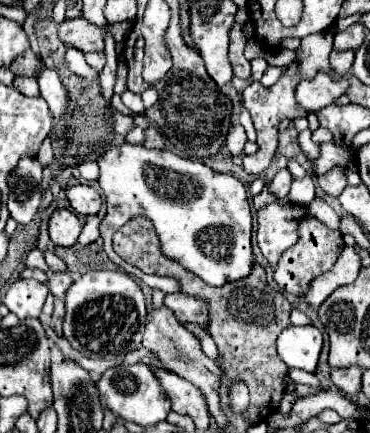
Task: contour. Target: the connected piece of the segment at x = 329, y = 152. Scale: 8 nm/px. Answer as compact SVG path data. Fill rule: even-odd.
M333 142L319 144L319 156L311 160L315 174L325 174L333 166L349 166L353 160L353 154L349 148L337 148Z

